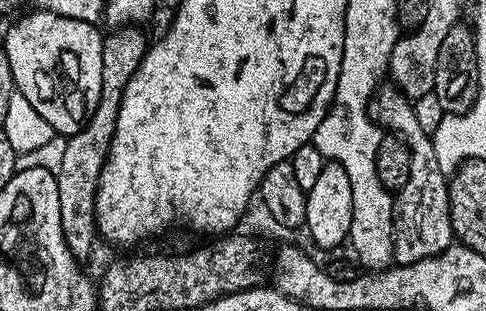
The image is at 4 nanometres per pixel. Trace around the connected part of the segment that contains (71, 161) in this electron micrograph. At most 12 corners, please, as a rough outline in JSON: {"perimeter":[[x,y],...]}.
{"perimeter":[[137,28],[103,41],[95,112],[67,138],[55,171],[73,257],[98,241],[97,185],[127,80],[147,41]]}

